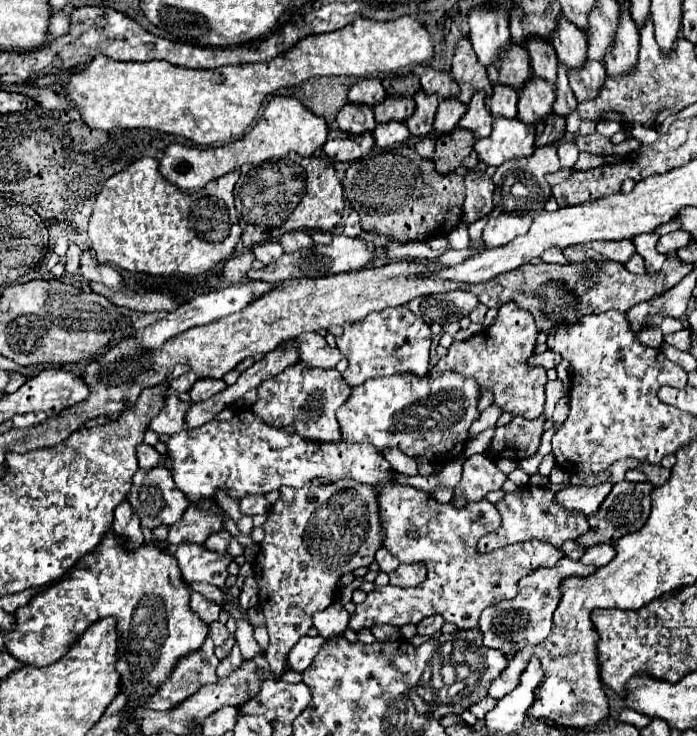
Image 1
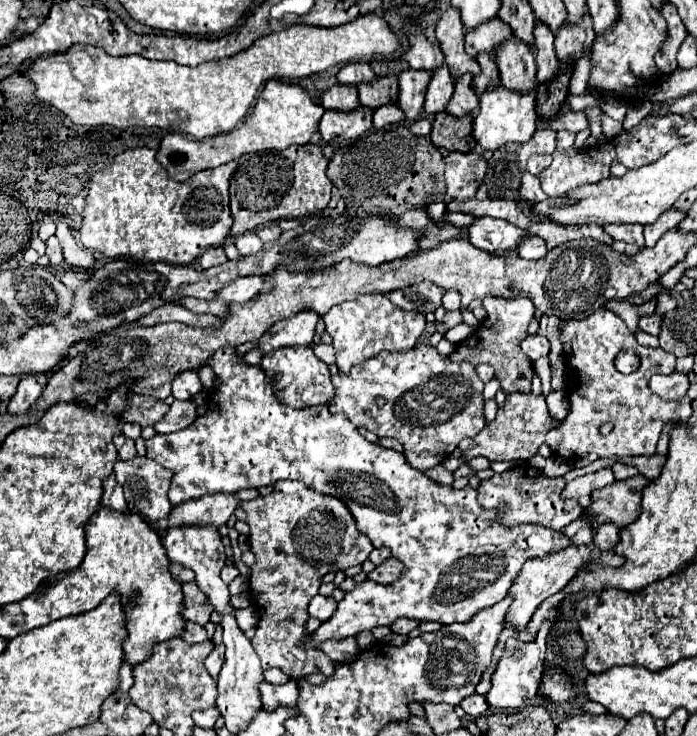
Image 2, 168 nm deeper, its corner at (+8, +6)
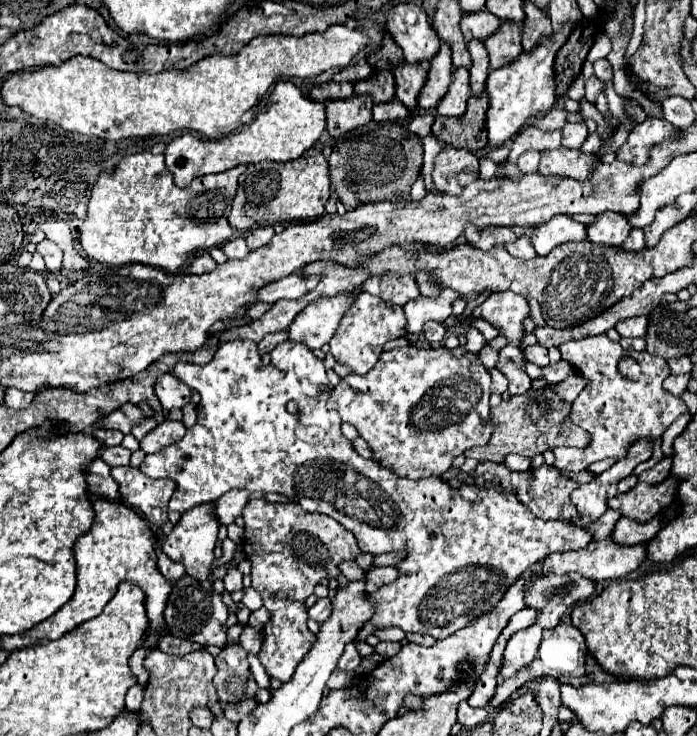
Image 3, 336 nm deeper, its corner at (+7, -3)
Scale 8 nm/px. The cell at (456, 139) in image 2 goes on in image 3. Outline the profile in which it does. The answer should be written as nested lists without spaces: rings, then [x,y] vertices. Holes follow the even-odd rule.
[[[483,93],[481,97],[471,97],[467,101],[467,111],[463,117],[437,115],[433,123],[433,133],[437,135],[439,141],[449,143],[453,147],[465,147],[469,151],[483,149],[487,145],[485,113],[487,113],[487,93]]]

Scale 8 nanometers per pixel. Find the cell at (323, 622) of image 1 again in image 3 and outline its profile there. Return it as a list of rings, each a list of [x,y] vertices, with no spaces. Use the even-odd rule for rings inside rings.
[[[329,597],[317,599],[317,601],[315,601],[315,605],[309,609],[309,617],[311,617],[311,619],[315,619],[317,623],[327,621],[327,619],[329,619],[329,615],[331,615],[331,601],[329,601]]]

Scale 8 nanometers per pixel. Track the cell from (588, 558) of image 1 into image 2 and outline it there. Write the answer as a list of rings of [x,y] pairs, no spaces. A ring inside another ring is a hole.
[[[602,526],[602,528],[598,528],[596,532],[594,532],[594,546],[598,548],[598,550],[604,550],[604,552],[608,552],[608,550],[612,550],[616,544],[618,544],[618,528],[614,528],[614,526]]]

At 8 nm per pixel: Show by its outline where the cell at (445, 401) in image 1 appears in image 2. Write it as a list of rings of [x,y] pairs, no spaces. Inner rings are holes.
[[[416,344],[410,352],[380,352],[372,360],[354,366],[348,374],[338,372],[332,376],[332,384],[336,386],[336,396],[328,404],[330,412],[344,412],[354,426],[372,430],[380,438],[396,438],[404,446],[408,464],[412,464],[416,470],[426,470],[442,464],[464,438],[476,436],[486,426],[482,414],[484,384],[474,372],[474,366],[468,362],[450,362],[428,344]]]

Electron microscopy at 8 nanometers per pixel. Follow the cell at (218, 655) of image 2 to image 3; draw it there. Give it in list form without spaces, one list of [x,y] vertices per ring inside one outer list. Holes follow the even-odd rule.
[[[229,645],[221,649],[215,663],[217,663],[217,675],[213,679],[213,685],[217,689],[221,703],[239,701],[239,697],[255,697],[259,687],[249,671],[247,651],[241,645]],[[249,683],[251,683],[251,691],[249,691]]]

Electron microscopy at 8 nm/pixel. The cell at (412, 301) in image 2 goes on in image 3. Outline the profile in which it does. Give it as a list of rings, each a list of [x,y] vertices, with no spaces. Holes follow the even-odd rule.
[[[383,273],[379,277],[371,277],[371,281],[365,281],[359,291],[381,297],[389,305],[405,305],[407,301],[419,297],[419,287],[415,279],[411,275],[399,273]]]

